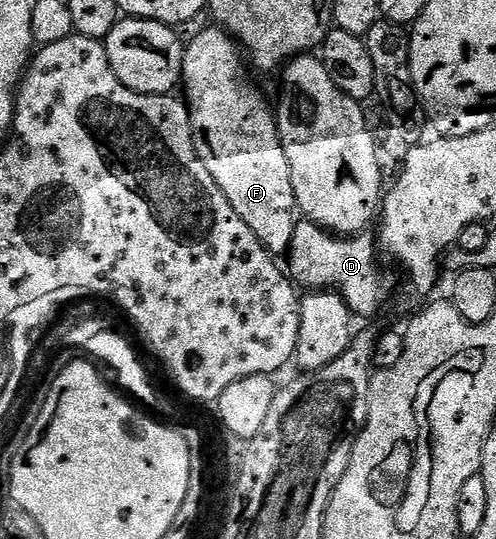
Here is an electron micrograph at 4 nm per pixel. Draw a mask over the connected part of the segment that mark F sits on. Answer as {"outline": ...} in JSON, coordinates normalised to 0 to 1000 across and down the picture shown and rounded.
{"outline":[[[423,46],[417,58],[407,58],[385,80],[373,82],[367,98],[365,160],[375,160],[371,189],[383,206],[379,230],[395,284],[403,299],[411,299],[411,314],[435,336],[435,343],[460,365],[468,388],[516,432],[524,455],[554,477],[579,471],[589,455],[593,423],[597,419],[597,378],[589,351],[589,314],[581,314],[581,291],[573,284],[569,258],[560,252],[560,224],[548,199],[528,186],[528,176],[496,148],[496,124],[488,119],[490,96],[482,82],[458,59],[438,48]]]}

